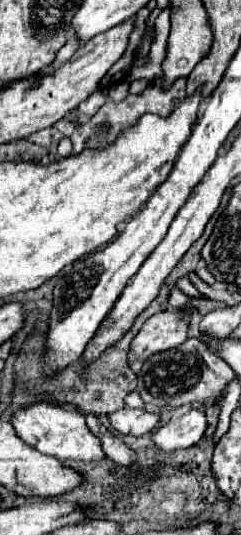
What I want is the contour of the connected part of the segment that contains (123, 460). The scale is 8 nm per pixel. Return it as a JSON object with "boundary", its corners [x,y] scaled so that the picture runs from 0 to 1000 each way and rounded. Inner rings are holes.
{"boundary":[[[390,774],[357,778],[357,796],[423,826],[423,841],[448,849],[456,860],[473,860],[498,871],[539,871],[564,860],[556,845],[506,822],[490,822],[448,800],[432,800]]]}

